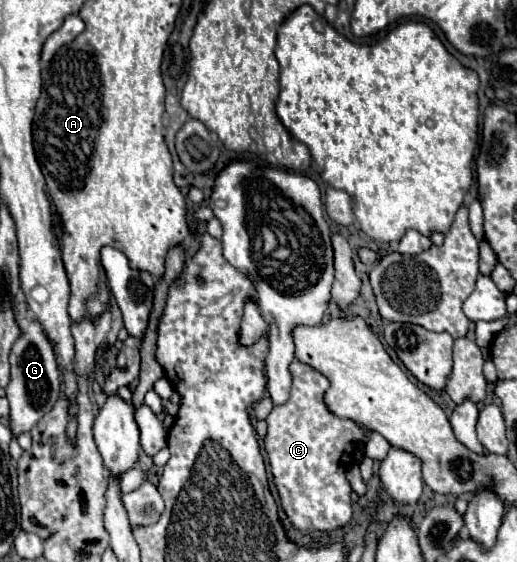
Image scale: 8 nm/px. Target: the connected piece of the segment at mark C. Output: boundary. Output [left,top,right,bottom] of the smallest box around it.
[265,359,363,533]

